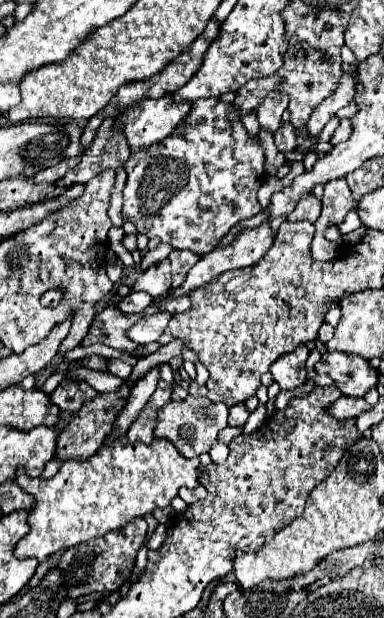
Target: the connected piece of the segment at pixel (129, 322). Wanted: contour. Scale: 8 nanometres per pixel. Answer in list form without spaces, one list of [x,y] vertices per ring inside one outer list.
[[[159,300],[159,302],[153,302],[149,308],[145,308],[145,312],[139,312],[139,314],[125,314],[125,312],[119,312],[119,304],[109,304],[105,306],[103,312],[99,312],[91,324],[91,330],[89,334],[85,336],[85,340],[81,342],[81,346],[89,346],[89,344],[105,344],[105,346],[111,346],[111,348],[119,348],[119,350],[125,350],[129,354],[135,354],[139,348],[143,348],[141,344],[133,344],[125,332],[141,318],[149,316],[149,314],[155,314],[161,304],[165,300]]]

